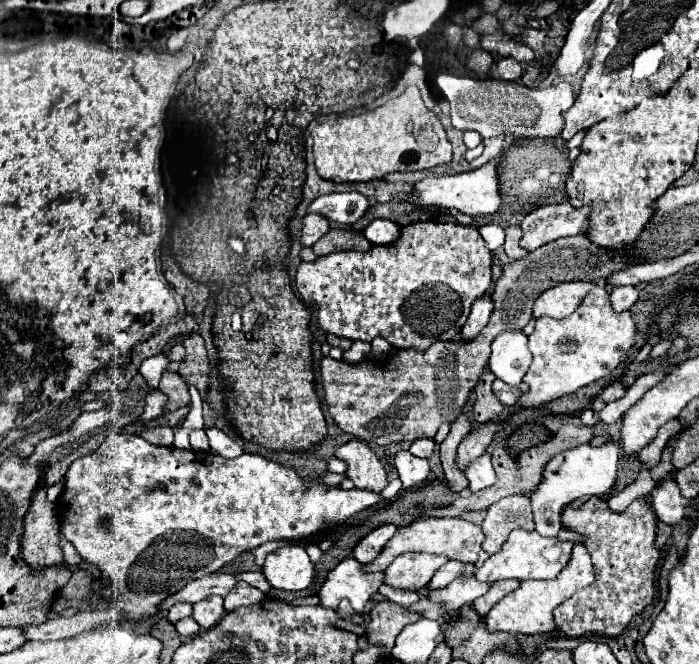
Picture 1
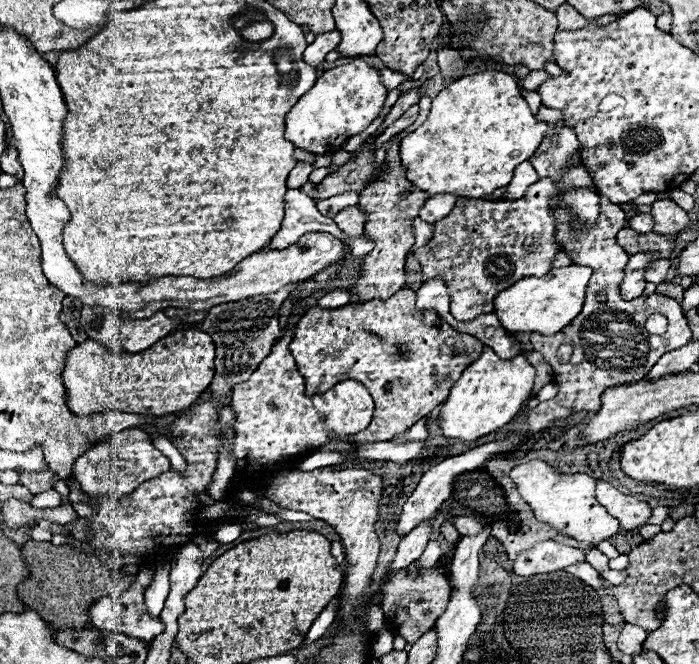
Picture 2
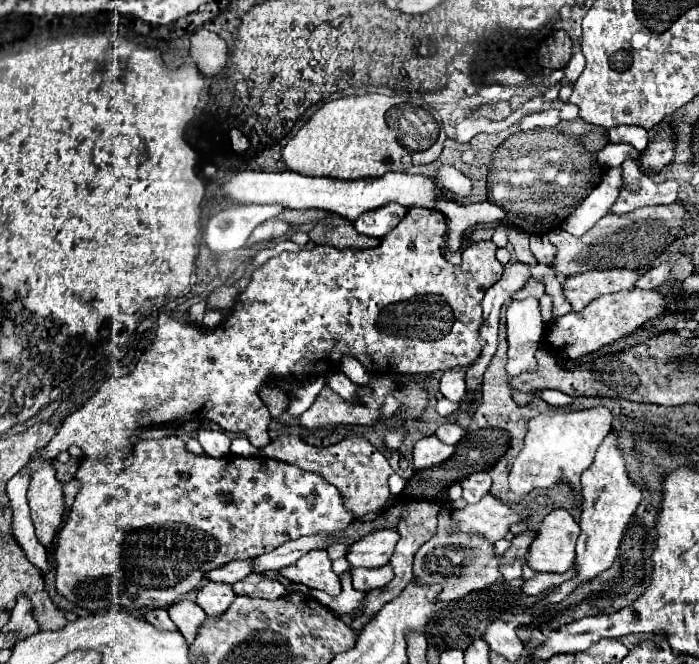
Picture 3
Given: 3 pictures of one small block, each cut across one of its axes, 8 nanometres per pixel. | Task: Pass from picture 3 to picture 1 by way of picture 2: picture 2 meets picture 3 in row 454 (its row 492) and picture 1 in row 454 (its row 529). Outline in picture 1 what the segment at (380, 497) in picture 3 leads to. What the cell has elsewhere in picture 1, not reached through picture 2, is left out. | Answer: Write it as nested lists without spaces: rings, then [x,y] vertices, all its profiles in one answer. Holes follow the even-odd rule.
[[[350,440],[342,444],[336,450],[336,458],[346,462],[348,466],[346,476],[348,480],[354,482],[356,488],[382,494],[382,490],[388,486],[388,478],[382,462],[362,440]]]

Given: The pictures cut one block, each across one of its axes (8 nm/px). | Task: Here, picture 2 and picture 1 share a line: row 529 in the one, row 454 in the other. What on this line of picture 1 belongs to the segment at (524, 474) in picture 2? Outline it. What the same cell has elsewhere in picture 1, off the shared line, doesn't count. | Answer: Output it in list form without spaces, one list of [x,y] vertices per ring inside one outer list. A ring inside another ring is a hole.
[[[604,442],[600,446],[580,444],[576,448],[558,452],[548,460],[542,472],[542,480],[536,490],[530,494],[534,524],[540,526],[542,536],[558,536],[560,532],[560,516],[564,508],[580,496],[604,496],[616,484],[620,450],[614,442]]]

